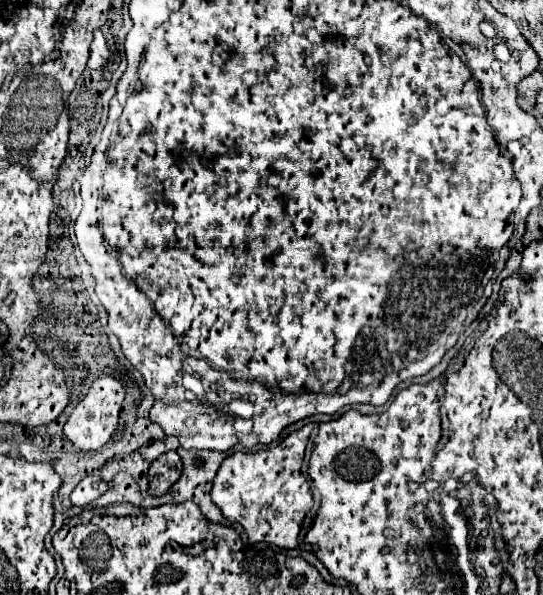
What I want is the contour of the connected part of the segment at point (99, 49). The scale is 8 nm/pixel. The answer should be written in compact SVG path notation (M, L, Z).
M94 30L94 42L92 42L92 50L90 50L90 60L88 60L88 68L96 70L102 64L106 64L108 60L108 48L106 48L106 40L102 36L100 30Z

